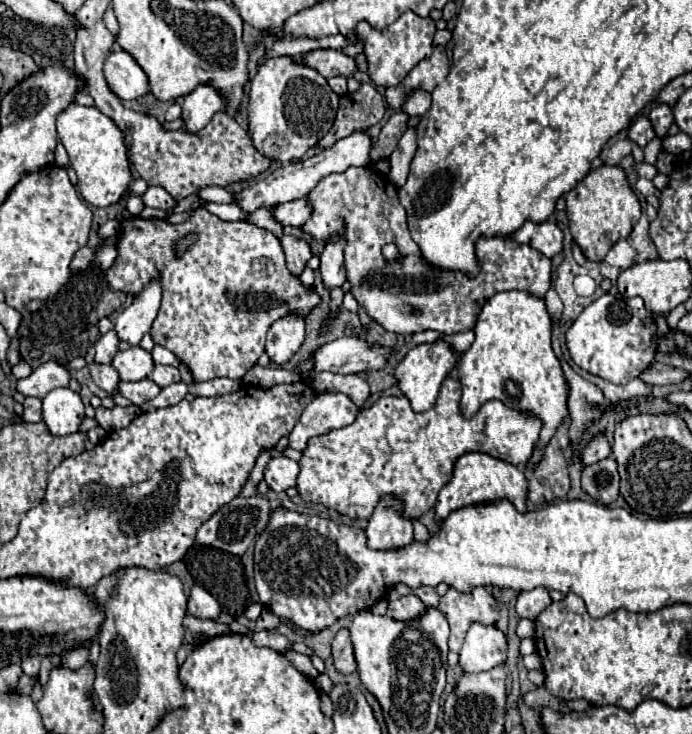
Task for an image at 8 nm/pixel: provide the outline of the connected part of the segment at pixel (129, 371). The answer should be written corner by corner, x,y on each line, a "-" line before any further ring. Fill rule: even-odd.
131,346
125,352
117,352
113,366
117,368
121,380
143,380
151,374
155,362
151,358
151,352
143,350
141,346

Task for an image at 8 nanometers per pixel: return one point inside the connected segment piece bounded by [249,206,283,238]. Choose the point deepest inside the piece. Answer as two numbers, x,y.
263,217

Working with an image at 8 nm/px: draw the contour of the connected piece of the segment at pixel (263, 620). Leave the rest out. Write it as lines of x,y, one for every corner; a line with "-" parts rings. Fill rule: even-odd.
263,610
259,620
255,622
255,630
275,630
279,626
279,618
271,610

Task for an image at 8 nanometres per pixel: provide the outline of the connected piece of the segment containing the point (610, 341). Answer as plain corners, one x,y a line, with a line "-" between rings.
603,294
599,300
589,304
573,326
567,330
567,348
571,360
589,374
601,376
613,384
627,384
637,378
655,356
657,326
643,306
641,298
623,298

